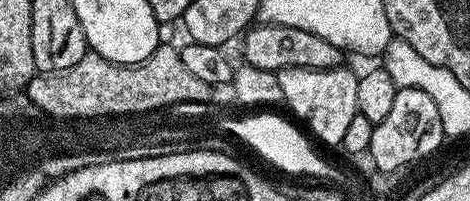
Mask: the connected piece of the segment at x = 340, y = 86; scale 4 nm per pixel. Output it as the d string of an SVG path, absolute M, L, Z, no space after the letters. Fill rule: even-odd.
M342 65L332 67L331 69L283 69L277 72L277 80L279 81L279 89L283 89L284 106L289 106L307 126L313 130L311 132L314 140L322 139L325 143L334 143L340 145L343 136L347 133L347 129L351 122L351 117L358 115L357 98L359 97L359 78L358 72L355 70L348 71L348 66Z

